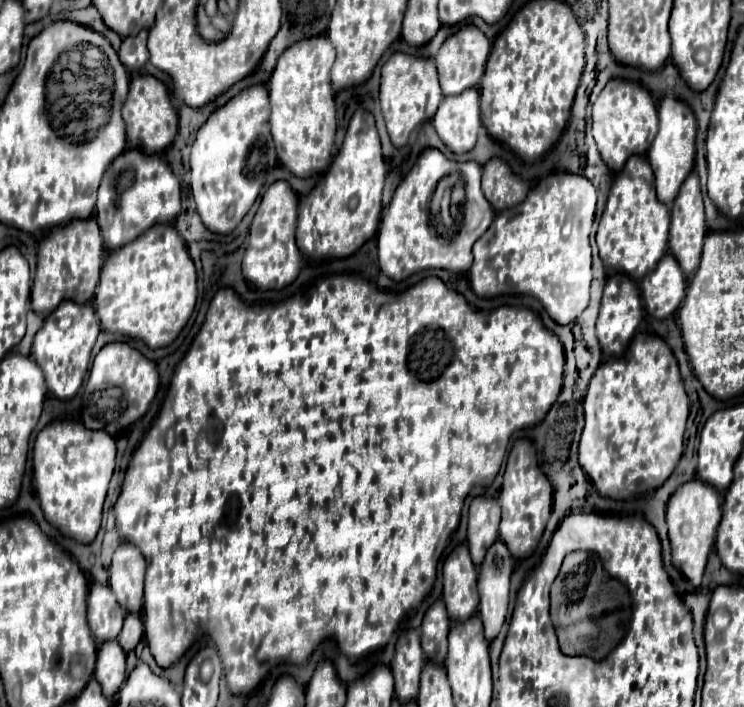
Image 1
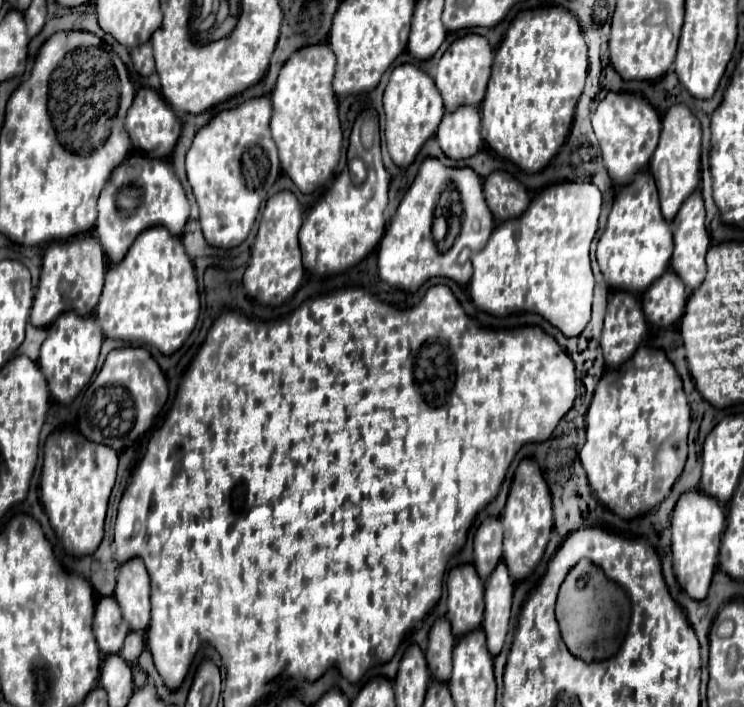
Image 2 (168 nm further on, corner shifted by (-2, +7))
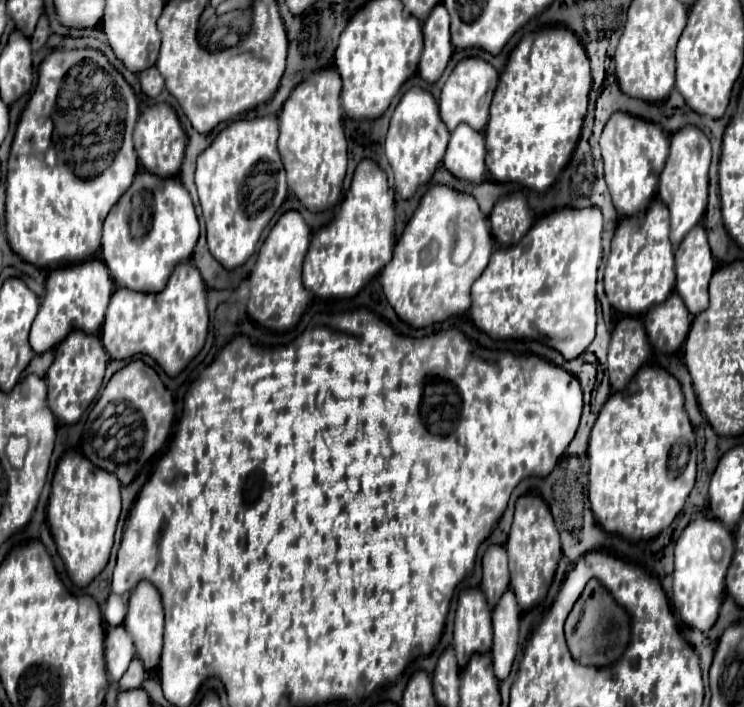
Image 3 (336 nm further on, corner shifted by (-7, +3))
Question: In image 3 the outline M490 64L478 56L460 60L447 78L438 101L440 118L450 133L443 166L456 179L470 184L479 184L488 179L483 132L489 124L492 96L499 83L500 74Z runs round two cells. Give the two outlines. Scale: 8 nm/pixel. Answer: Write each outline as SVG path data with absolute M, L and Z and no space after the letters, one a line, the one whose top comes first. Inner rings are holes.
M470 56L460 60L450 73L450 77L447 78L438 102L440 118L449 133L456 130L456 126L462 123L479 132L484 132L484 128L489 124L492 96L499 83L500 74L490 64L478 56Z
M464 123L449 134L443 166L458 180L479 184L488 179L485 164L486 147L483 132Z

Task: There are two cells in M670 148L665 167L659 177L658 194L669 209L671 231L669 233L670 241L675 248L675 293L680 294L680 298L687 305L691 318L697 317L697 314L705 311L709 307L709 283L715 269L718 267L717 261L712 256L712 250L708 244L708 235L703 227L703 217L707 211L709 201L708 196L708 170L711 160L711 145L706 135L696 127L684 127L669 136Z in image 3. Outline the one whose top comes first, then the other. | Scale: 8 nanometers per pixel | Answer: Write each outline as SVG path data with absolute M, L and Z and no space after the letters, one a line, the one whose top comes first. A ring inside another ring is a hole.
M684 127L669 136L670 148L665 167L659 177L658 194L669 209L671 231L669 233L673 248L680 246L680 242L693 227L703 222L709 201L708 170L711 160L711 145L706 135L696 127Z
M703 224L696 225L680 242L675 250L675 293L680 294L680 298L687 305L691 318L705 311L709 307L709 283L715 269L718 267L717 261L712 256L712 250L708 244L708 235Z

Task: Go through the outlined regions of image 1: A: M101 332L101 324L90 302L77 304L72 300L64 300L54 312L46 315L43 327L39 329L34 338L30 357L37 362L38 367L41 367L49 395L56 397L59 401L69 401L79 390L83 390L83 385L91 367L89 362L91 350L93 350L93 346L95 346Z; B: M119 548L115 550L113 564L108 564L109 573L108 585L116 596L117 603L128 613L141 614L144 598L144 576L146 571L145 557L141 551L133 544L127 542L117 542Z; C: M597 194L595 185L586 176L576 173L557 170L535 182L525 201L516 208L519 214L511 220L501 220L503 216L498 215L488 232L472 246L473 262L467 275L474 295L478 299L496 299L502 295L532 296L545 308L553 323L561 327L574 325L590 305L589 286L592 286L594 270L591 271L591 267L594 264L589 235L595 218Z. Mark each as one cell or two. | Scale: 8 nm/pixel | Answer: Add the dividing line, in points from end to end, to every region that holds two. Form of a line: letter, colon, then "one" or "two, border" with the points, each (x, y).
A: one
B: one
C: one

